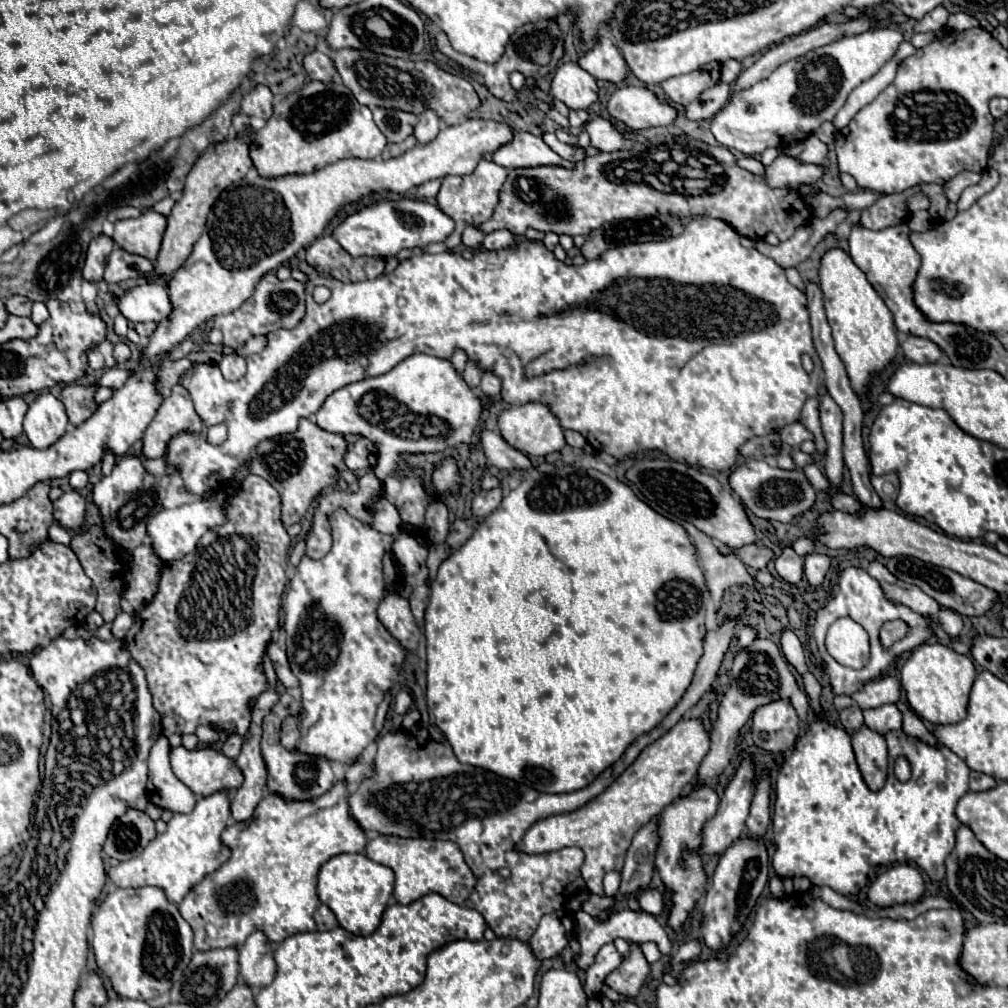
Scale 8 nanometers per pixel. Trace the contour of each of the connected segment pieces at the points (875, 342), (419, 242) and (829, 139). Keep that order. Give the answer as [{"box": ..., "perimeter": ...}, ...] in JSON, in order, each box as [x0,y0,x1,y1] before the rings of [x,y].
[{"box":[819,247,897,395],"perimeter":[[[841,247],[829,249],[821,257],[819,265],[819,285],[823,291],[823,303],[827,311],[827,321],[833,331],[835,351],[839,353],[853,389],[861,395],[867,389],[869,375],[881,371],[893,361],[897,353],[897,331],[893,315],[885,301],[877,295],[873,285],[867,281],[865,273],[851,261],[849,253]]]},{"box":[333,199,453,257],"perimeter":[[[399,199],[399,201],[377,201],[363,207],[343,219],[339,227],[333,229],[337,243],[353,257],[395,257],[405,247],[425,247],[429,243],[445,241],[453,233],[453,219],[433,203],[421,199]]]},{"box":[815,121,835,145],"perimeter":[[[825,121],[819,129],[815,129],[815,137],[819,137],[823,143],[827,143],[827,145],[831,145],[833,143],[833,133],[835,133],[835,127],[833,127],[833,123],[829,123],[829,121]]]}]

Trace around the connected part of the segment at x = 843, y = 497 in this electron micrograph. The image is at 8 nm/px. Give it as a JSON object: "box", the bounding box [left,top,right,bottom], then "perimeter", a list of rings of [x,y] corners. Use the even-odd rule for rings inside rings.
{"box":[829,491,863,513],"perimeter":[[[835,491],[831,497],[829,497],[829,503],[833,509],[839,509],[839,511],[849,511],[849,513],[855,513],[855,511],[863,511],[861,505],[857,503],[855,497],[843,493],[843,491]]]}

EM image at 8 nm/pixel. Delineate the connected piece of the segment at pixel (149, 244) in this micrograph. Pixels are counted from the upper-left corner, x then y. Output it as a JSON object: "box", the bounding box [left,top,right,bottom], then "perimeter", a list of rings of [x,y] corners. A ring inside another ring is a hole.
{"box":[113,209,167,261],"perimeter":[[[147,209],[137,219],[117,221],[113,239],[121,249],[143,255],[149,261],[155,261],[161,251],[165,227],[167,217],[153,209]]]}

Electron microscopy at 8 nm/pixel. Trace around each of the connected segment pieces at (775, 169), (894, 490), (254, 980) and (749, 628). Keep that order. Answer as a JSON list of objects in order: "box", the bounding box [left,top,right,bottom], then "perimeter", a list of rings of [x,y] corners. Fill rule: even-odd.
[{"box":[763,155,823,189],"perimeter":[[[779,155],[771,165],[765,167],[763,179],[769,187],[787,187],[799,189],[803,183],[815,183],[823,175],[823,169],[817,165],[797,163],[789,155]]]},{"box":[871,473,899,503],"perimeter":[[[893,473],[881,475],[881,477],[871,475],[871,485],[873,485],[873,489],[877,491],[877,495],[881,497],[883,503],[895,501],[895,497],[899,493],[899,479]]]},{"box":[239,931,273,989],"perimeter":[[[261,931],[249,935],[245,945],[239,949],[239,975],[251,989],[261,989],[273,981],[273,945],[265,941]]]},{"box":[737,625,757,647],"perimeter":[[[741,625],[737,637],[739,637],[739,647],[745,647],[757,637],[757,629],[753,625]]]}]

